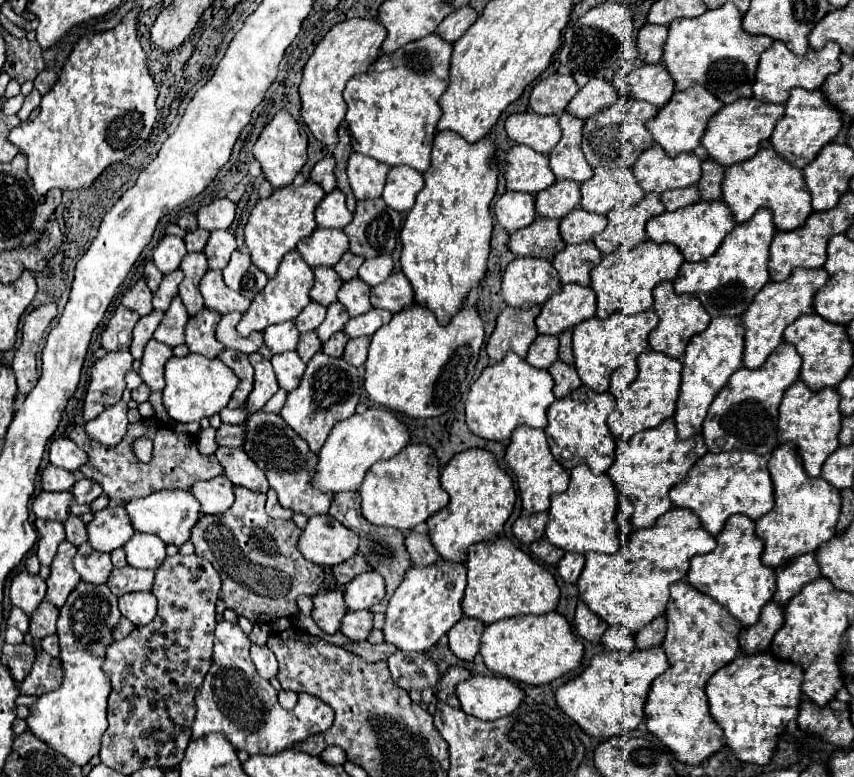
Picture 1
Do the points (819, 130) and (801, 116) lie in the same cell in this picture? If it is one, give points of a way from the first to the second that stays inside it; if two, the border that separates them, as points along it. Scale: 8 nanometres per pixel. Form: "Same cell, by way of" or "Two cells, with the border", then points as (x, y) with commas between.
Same cell, by way of (809, 122)

